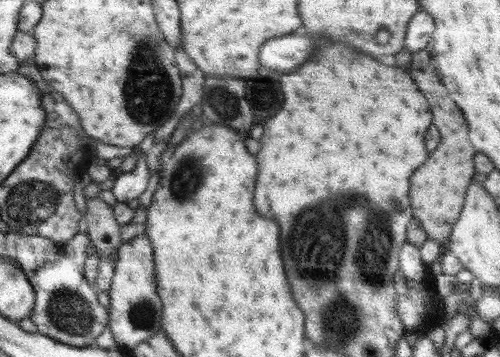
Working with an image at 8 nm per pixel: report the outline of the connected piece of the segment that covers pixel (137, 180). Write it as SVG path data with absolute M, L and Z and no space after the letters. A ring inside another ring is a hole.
M136 146L131 147L129 154L136 156L136 165L133 170L121 173L115 180L111 188L117 203L126 203L138 196L146 189L150 170L146 163L146 156L142 152L137 152Z

